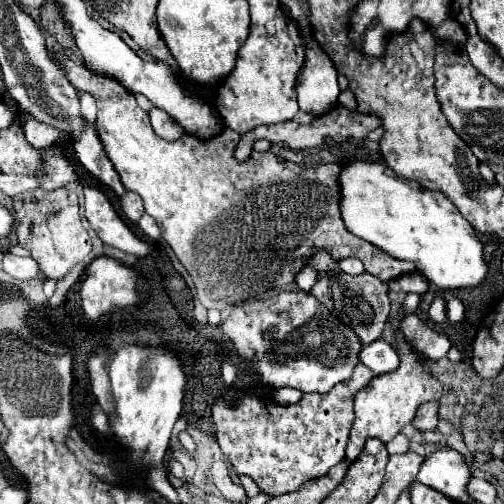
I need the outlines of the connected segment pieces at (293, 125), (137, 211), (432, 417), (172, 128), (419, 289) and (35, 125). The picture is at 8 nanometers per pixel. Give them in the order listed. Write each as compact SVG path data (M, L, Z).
M337 104L333 110L321 114L321 116L315 116L309 124L299 124L295 120L289 120L289 122L281 122L281 124L265 124L261 128L253 128L253 132L247 132L245 136L241 136L239 144L237 144L237 160L245 162L249 160L249 156L253 154L253 144L255 140L259 138L265 138L273 144L285 144L289 146L291 150L305 150L305 148L315 148L315 146L321 146L325 142L325 138L331 138L335 142L345 142L349 138L355 138L355 140L363 140L371 130L375 130L379 126L379 118L373 116L373 114L359 114L359 112L353 112L341 104Z
M127 192L125 196L121 196L121 208L123 208L125 216L133 222L137 222L141 218L141 214L145 212L141 196L137 196L135 192Z
M425 402L425 404L421 404L417 408L415 418L413 418L415 428L419 428L421 432L435 430L437 428L437 408L439 408L437 402Z
M151 108L149 116L151 116L151 124L153 124L155 134L161 136L163 140L177 140L179 136L185 134L185 130L167 112L163 112L159 108Z
M411 272L411 274L405 274L405 276L399 276L395 280L389 282L389 288L393 292L417 292L417 294L425 294L427 288L429 288L429 282L425 280L423 274L419 272Z
M23 112L23 130L25 130L27 140L37 148L45 148L65 138L61 136L61 132L57 132L57 128L49 128L49 124L41 124L39 120L33 120L29 112Z

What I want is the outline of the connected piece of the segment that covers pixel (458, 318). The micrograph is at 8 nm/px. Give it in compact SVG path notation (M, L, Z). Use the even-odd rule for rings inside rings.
M451 298L446 306L447 318L452 323L463 323L465 319L465 308L458 298Z

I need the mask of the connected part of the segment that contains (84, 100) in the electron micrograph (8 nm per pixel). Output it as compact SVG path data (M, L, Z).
M81 92L80 98L80 114L84 123L89 124L95 122L95 114L97 114L97 106L91 94Z

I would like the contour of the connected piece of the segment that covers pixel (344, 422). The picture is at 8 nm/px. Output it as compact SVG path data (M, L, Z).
M359 362L351 380L337 384L325 394L303 394L293 406L277 406L271 400L263 402L255 396L245 396L235 406L219 400L213 406L217 442L235 472L251 476L263 492L275 496L295 492L305 482L325 476L335 464L345 460L347 436L353 422L353 394L371 378L373 372Z

